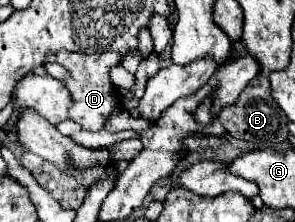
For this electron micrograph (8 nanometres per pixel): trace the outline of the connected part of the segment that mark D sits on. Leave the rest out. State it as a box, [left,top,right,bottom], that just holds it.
[57,51,121,131]

